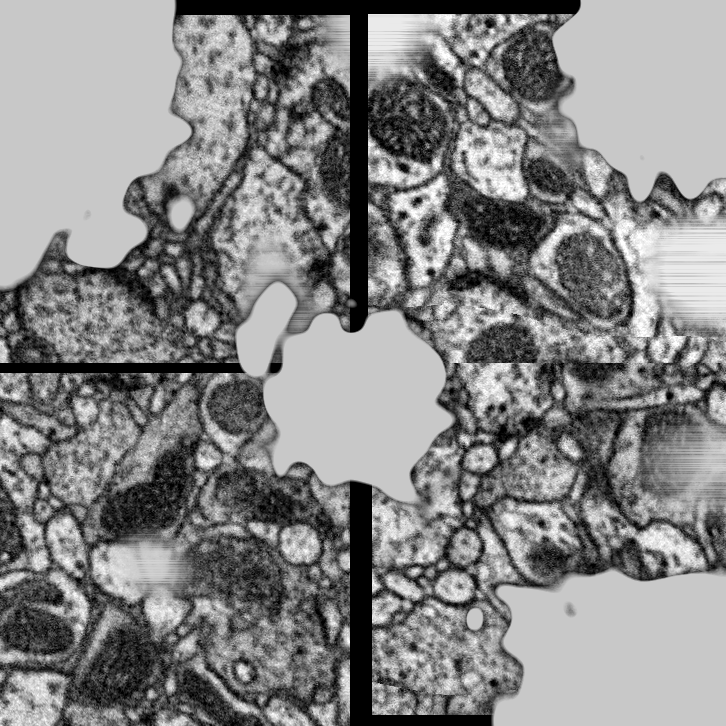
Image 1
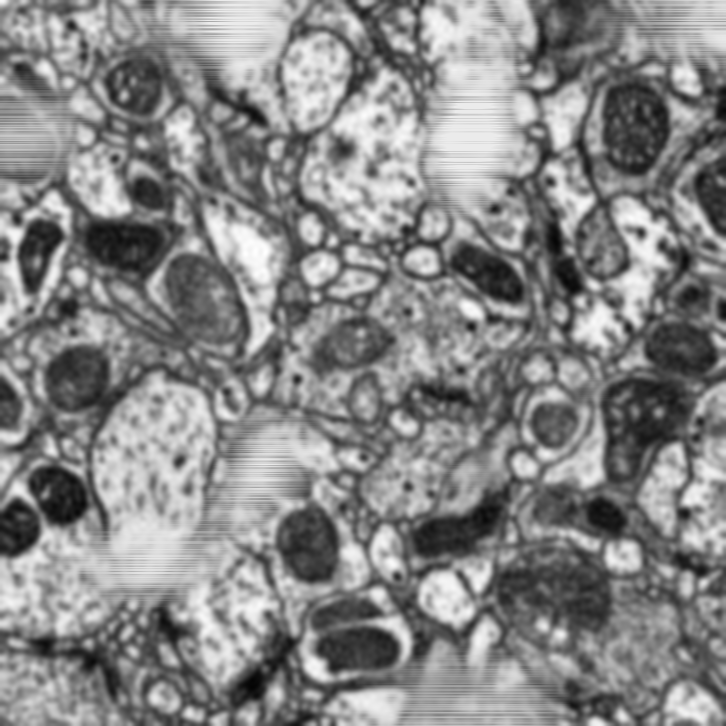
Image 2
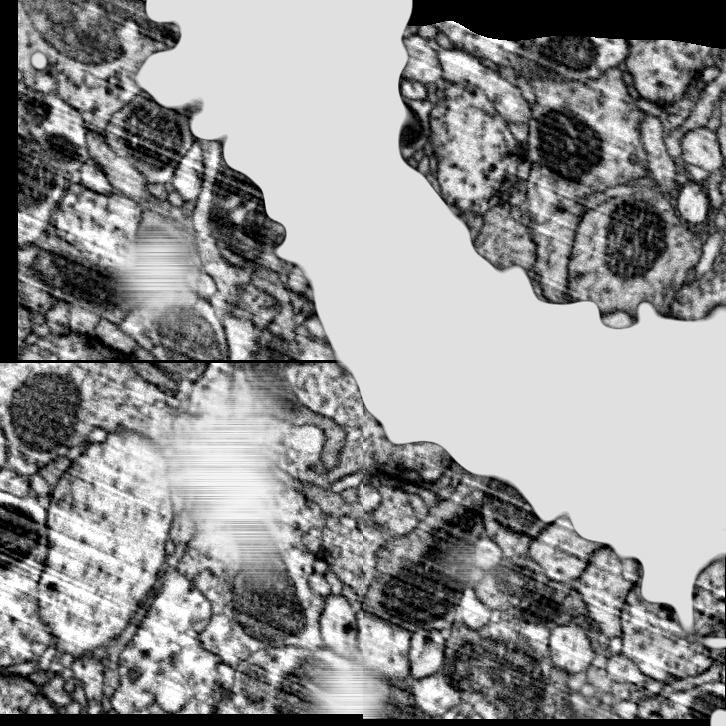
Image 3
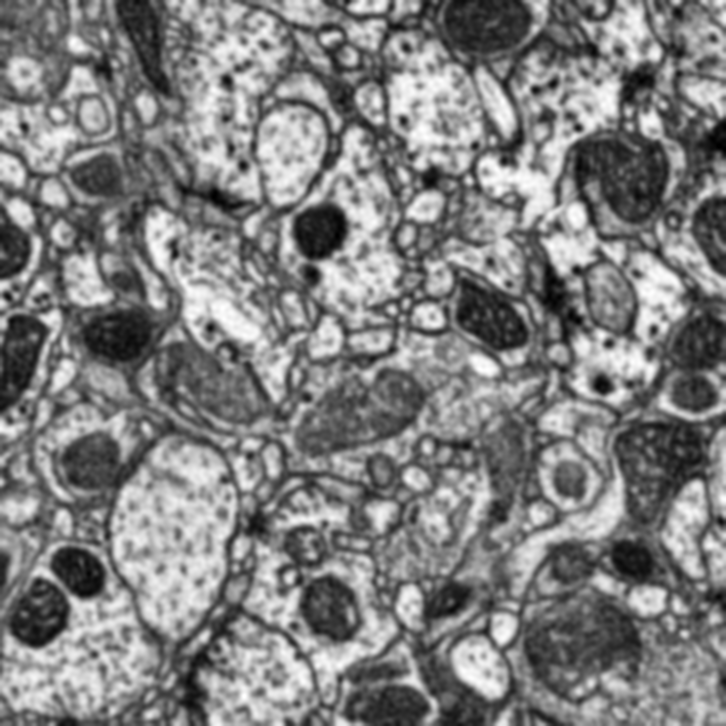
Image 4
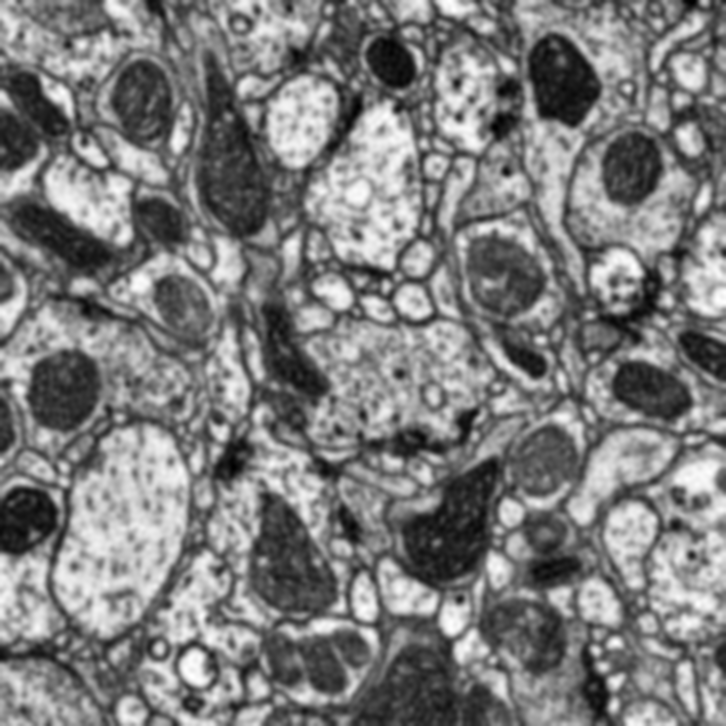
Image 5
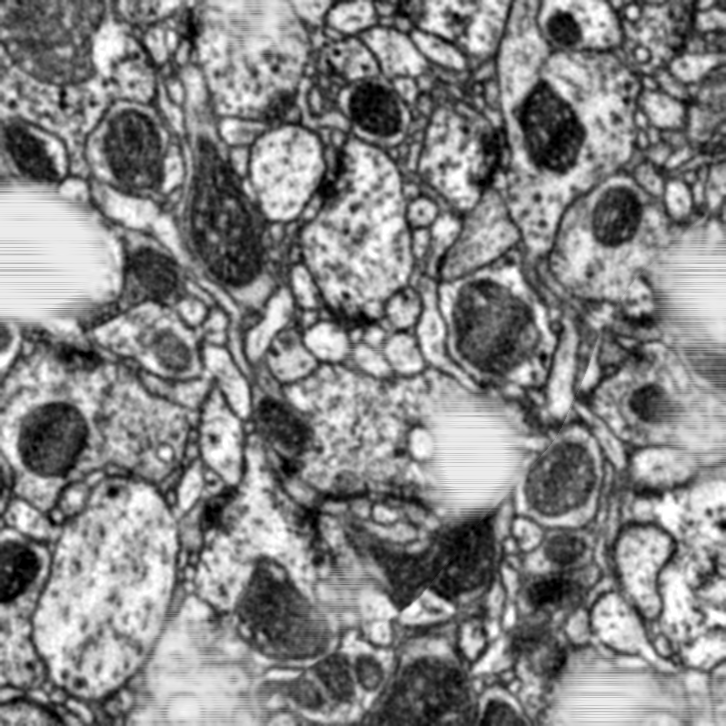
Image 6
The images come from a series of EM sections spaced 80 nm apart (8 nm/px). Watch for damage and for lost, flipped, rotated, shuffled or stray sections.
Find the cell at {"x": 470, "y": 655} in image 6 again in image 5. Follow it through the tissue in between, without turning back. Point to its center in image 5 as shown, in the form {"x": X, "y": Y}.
{"x": 454, "y": 613}

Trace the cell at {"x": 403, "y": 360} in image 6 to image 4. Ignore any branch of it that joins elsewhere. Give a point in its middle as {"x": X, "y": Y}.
{"x": 427, "y": 315}

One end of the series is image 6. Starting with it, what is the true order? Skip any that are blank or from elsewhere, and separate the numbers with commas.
6, 5, 3, 1, 2, 4

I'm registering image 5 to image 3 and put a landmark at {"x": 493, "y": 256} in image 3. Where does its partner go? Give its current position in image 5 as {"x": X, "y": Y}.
{"x": 490, "y": 191}

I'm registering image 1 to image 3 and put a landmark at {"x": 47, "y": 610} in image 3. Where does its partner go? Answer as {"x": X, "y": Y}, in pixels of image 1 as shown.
{"x": 141, "y": 198}

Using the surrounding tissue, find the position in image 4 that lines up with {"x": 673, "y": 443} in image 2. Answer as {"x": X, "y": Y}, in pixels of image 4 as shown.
{"x": 693, "y": 486}

